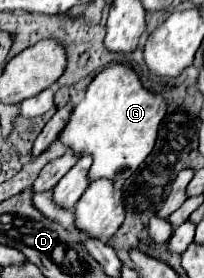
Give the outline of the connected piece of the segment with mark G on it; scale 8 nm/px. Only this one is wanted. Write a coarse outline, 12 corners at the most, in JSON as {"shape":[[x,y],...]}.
{"shape":[[129,65],[103,69],[59,139],[125,181],[167,113]]}

